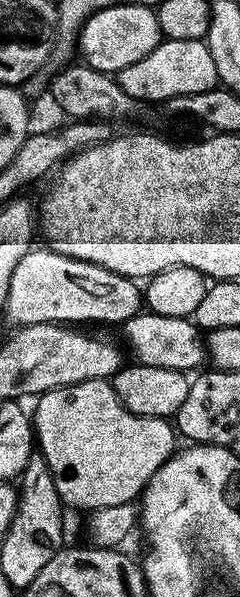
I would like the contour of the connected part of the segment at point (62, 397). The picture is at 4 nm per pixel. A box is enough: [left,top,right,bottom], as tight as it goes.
[34,380,178,508]

